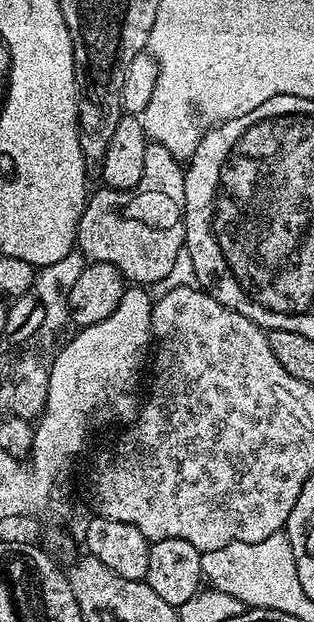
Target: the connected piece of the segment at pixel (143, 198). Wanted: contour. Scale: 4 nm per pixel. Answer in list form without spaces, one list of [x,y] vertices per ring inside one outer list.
[[[149,143],[146,147],[146,167],[134,191],[113,192],[107,187],[100,187],[97,193],[95,190],[85,204],[76,232],[76,245],[88,256],[87,260],[110,263],[124,278],[140,287],[151,287],[155,281],[166,279],[166,275],[170,275],[170,267],[174,267],[184,249],[184,170],[181,158],[170,155],[166,147]]]

